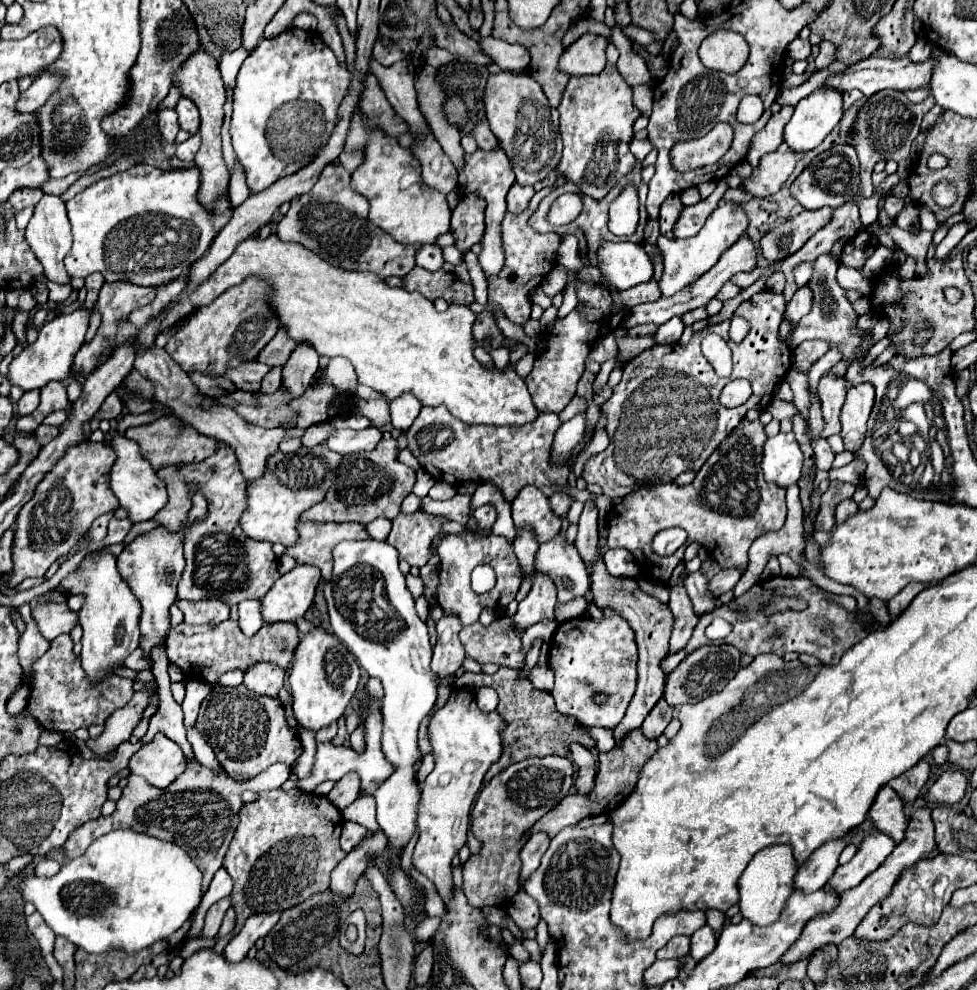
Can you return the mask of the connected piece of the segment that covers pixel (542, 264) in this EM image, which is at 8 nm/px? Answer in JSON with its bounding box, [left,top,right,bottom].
[487,188,561,326]

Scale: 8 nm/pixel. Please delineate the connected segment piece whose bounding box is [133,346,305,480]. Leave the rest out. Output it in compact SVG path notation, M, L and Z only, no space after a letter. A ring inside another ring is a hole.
M157 346L141 348L137 352L137 356L135 356L133 368L137 372L141 372L143 378L147 378L153 384L157 384L155 386L155 400L159 404L171 408L173 414L179 416L179 420L183 420L185 424L193 426L197 432L201 432L205 436L213 436L213 438L225 442L227 446L231 446L235 450L235 454L237 454L241 472L243 472L243 476L247 480L255 480L257 476L261 476L261 472L265 472L265 460L267 460L269 452L275 452L279 448L279 442L285 436L301 438L305 434L303 428L291 428L291 430L261 428L261 426L245 422L235 410L231 410L227 406L221 406L213 398L201 394L199 388L191 382L191 378L185 372L181 372L181 366L177 366L173 362L173 358L163 348L159 348L159 352L157 352ZM157 360L159 360L159 366L157 366Z

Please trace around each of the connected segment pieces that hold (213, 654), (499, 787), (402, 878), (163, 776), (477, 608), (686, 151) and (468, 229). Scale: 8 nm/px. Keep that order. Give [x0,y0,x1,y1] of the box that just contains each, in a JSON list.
[[167,620,299,682],[463,756,571,906],[323,538,439,920],[129,734,187,788],[437,528,519,624],[671,124,733,172],[451,192,485,252]]

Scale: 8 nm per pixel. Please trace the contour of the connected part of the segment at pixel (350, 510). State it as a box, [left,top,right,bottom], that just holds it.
[301,438,415,524]

